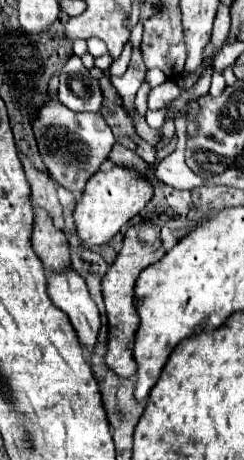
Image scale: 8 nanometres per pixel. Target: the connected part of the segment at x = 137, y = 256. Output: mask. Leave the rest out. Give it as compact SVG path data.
M150 221L138 223L128 227L122 243L122 251L110 265L108 273L102 279L102 295L106 303L106 313L108 313L108 327L110 327L110 337L108 337L108 353L106 353L106 365L118 373L120 377L132 377L136 373L136 363L132 357L132 347L134 347L134 335L138 331L138 311L134 307L134 283L140 275L142 269L152 265L154 261L160 261L164 255L162 239L160 239L160 227L152 225Z

